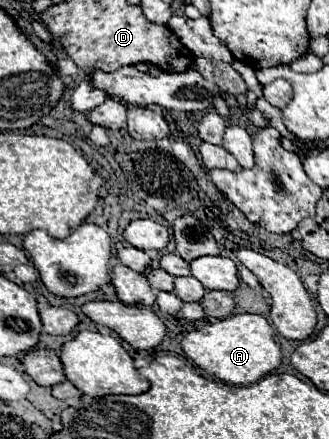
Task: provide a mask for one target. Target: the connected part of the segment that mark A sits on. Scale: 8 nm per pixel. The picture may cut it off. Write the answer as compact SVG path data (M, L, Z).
M233 314L201 330L193 330L181 340L181 348L213 380L235 386L253 384L281 364L277 330L259 314Z

